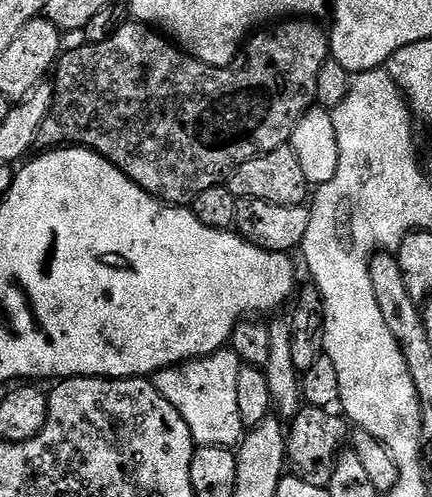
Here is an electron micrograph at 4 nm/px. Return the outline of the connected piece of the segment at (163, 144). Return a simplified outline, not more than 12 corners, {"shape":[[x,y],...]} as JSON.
{"shape":[[143,22],[66,49],[37,146],[188,207],[286,145],[329,35],[208,66]]}

